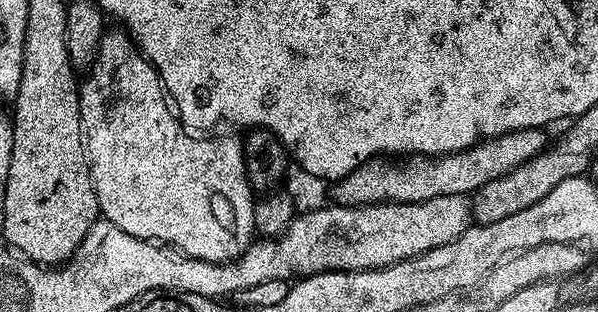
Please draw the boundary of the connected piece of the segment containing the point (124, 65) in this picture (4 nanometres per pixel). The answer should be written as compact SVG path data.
M103 31L102 41L98 47L98 53L93 64L90 65L81 81L78 89L78 101L80 102L80 118L82 119L82 138L86 141L86 158L90 161L90 177L94 183L94 189L98 195L98 211L105 219L111 220L124 234L132 234L141 240L152 240L162 246L173 246L180 252L186 253L192 258L200 258L204 262L213 264L227 264L230 260L236 260L255 239L254 231L254 205L256 192L250 187L249 178L246 176L245 154L243 141L234 136L222 136L219 140L197 140L197 135L191 134L180 123L177 115L172 111L168 103L166 89L162 86L162 80L158 71L150 65L150 61L138 51L137 44L130 39L125 31Z

